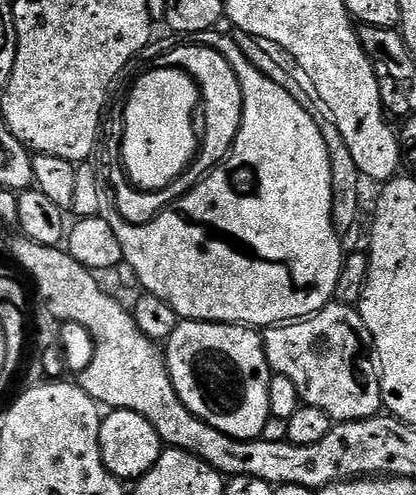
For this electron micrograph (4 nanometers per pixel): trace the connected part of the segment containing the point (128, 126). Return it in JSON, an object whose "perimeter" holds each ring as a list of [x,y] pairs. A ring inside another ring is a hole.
{"perimeter":[[[149,68],[145,72],[135,81],[124,107],[122,161],[128,173],[126,179],[129,184],[153,189],[154,186],[165,186],[197,156],[200,137],[196,114],[200,105],[200,94],[194,77],[182,68]]]}

